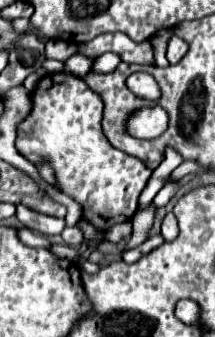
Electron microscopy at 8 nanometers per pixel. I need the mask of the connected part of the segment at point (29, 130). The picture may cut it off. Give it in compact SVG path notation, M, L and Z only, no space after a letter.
M66 72L48 74L38 82L36 90L32 92L32 112L18 126L16 148L24 158L28 158L34 164L42 160L52 162L58 184L60 188L64 188L64 194L72 196L82 206L82 218L92 222L98 230L108 230L116 222L126 222L134 216L138 208L138 196L144 190L148 178L152 176L152 170L142 160L112 148L102 132L100 122L102 122L100 96L96 96L78 76Z

